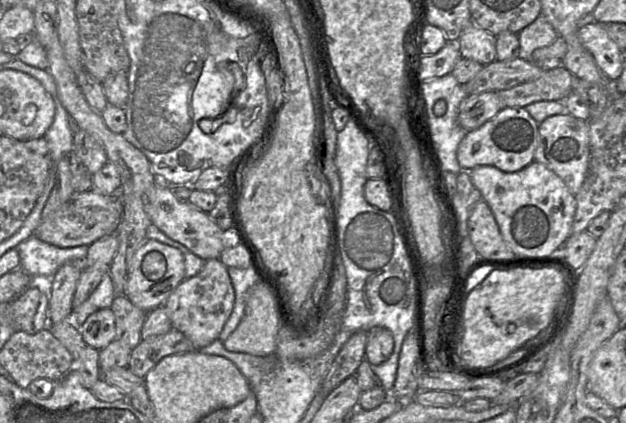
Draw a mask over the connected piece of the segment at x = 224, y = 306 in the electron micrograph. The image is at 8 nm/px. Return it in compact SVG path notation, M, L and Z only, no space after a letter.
M219 258L209 259L201 271L184 279L162 305L172 328L182 332L199 350L219 338L234 307L235 293L226 267Z

